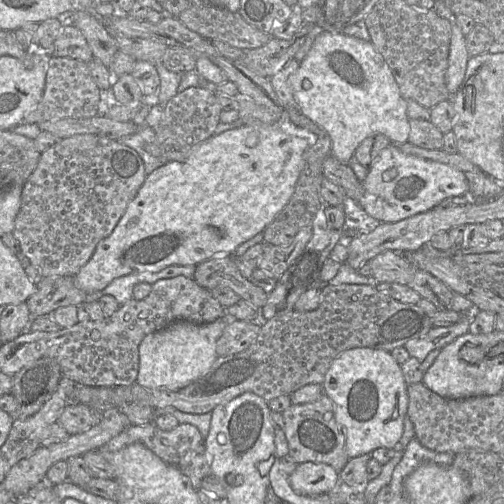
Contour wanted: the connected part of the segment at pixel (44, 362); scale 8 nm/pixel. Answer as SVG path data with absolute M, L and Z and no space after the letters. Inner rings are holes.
M42 357L21 368L12 376L12 394L18 401L13 419L25 419L35 414L51 397L62 377L59 363Z

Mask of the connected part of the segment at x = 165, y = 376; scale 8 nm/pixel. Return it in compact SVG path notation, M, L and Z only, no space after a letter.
M227 315L207 324L177 321L147 335L139 344L136 384L149 389L166 388L178 391L203 377L218 358L217 342L228 321Z

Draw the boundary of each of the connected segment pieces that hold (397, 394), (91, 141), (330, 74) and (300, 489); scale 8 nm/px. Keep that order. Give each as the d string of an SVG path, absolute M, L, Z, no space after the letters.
M353 348L340 353L332 361L322 388L333 402L335 420L345 436L349 459L371 454L377 448L395 447L404 430L407 387L401 365L388 351Z
M77 134L62 138L48 150L41 153L35 170L23 184L21 206L15 218L15 227L12 234L19 242L22 253L44 278L49 276L75 276L91 258L97 244L113 232L129 203L134 199L143 185L146 176L144 163L139 154L134 149L116 140L111 140L96 134Z
M322 31L292 75L292 92L303 115L323 128L332 141L332 155L347 165L361 142L384 134L393 145L408 142L407 102L384 57L370 41L343 32Z
M305 462L287 478L296 493L314 496L329 494L339 481L339 472L327 464Z

